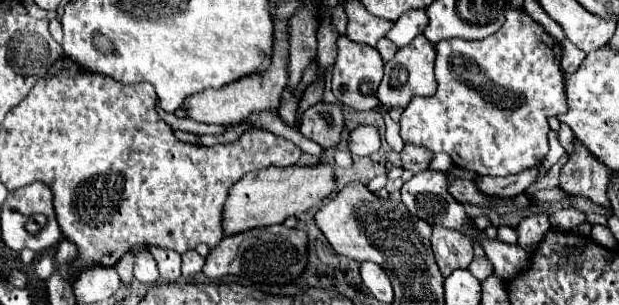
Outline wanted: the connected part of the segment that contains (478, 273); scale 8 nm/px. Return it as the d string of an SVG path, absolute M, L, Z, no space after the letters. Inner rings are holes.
M486 257L474 258L467 269L480 282L484 281L486 276L493 274L493 266Z

